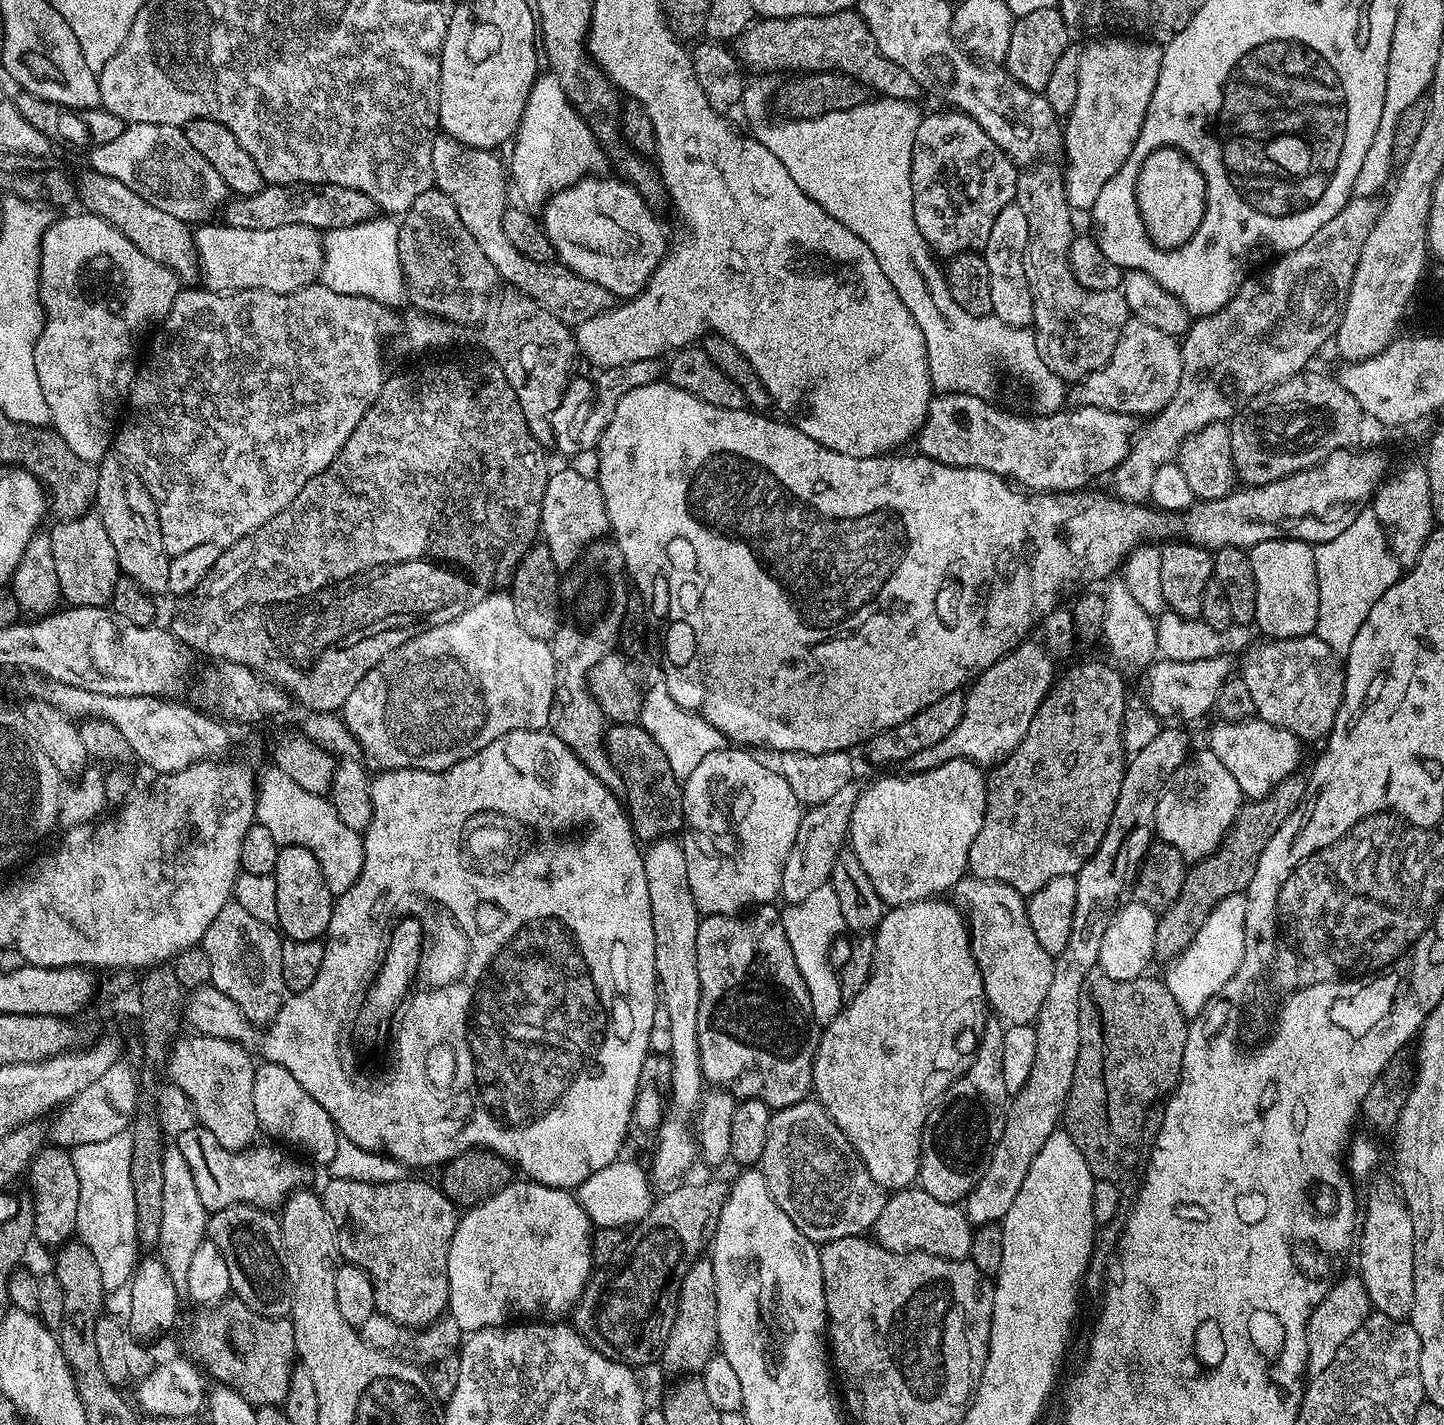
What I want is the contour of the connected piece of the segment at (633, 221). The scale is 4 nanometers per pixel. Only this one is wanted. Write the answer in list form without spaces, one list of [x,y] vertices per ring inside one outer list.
[[[593,174],[584,177],[577,184],[554,194],[542,209],[544,233],[556,251],[556,260],[565,264],[574,274],[590,282],[598,282],[616,298],[631,298],[648,285],[648,279],[664,257],[664,232],[651,212],[649,201],[645,200],[631,184],[623,179],[611,180],[608,174]]]

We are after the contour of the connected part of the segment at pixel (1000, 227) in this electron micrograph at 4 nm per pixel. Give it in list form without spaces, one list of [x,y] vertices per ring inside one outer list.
[[[1015,204],[1006,206],[994,220],[993,229],[982,250],[987,270],[990,273],[990,300],[992,313],[1010,326],[1027,328],[1033,325],[1033,295],[1026,279],[1025,250],[1029,238],[1026,214]]]

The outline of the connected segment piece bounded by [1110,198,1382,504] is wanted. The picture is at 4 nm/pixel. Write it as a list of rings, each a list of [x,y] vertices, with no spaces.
[[[1353,198],[1349,200],[1347,206],[1338,214],[1334,214],[1334,218],[1330,218],[1330,222],[1326,222],[1326,226],[1322,226],[1322,230],[1318,230],[1318,234],[1314,234],[1314,238],[1309,238],[1308,241],[1302,242],[1302,246],[1298,246],[1298,250],[1293,252],[1285,252],[1279,257],[1277,264],[1272,264],[1265,270],[1261,276],[1256,274],[1249,275],[1248,279],[1240,286],[1240,290],[1234,294],[1234,298],[1222,310],[1218,310],[1209,316],[1202,316],[1193,319],[1188,325],[1187,332],[1182,337],[1180,353],[1182,354],[1182,382],[1178,386],[1178,390],[1174,394],[1174,398],[1170,398],[1170,402],[1164,407],[1161,412],[1155,413],[1147,421],[1148,428],[1144,427],[1139,431],[1139,434],[1131,441],[1128,453],[1124,461],[1110,474],[1112,480],[1111,491],[1114,493],[1115,499],[1122,500],[1130,504],[1139,504],[1147,501],[1151,494],[1151,484],[1155,480],[1155,474],[1164,464],[1175,461],[1176,453],[1180,450],[1180,443],[1192,433],[1202,430],[1206,426],[1210,426],[1219,420],[1228,422],[1232,417],[1240,411],[1244,405],[1249,404],[1255,396],[1261,396],[1276,384],[1280,384],[1286,378],[1291,376],[1299,376],[1309,367],[1308,364],[1316,356],[1316,351],[1323,346],[1324,343],[1331,341],[1335,337],[1340,319],[1344,313],[1346,306],[1346,298],[1350,290],[1350,282],[1354,282],[1354,274],[1358,266],[1358,258],[1362,254],[1362,246],[1366,246],[1366,238],[1370,238],[1370,230],[1374,230],[1376,219],[1380,216],[1381,201],[1376,198]]]

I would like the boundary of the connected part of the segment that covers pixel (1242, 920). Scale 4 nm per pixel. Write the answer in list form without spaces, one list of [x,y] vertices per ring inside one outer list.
[[[1247,895],[1227,896],[1214,906],[1210,918],[1202,922],[1202,930],[1194,938],[1190,946],[1177,960],[1167,965],[1168,973],[1162,976],[1164,985],[1174,994],[1174,1002],[1183,1010],[1185,1016],[1195,1018],[1220,991],[1234,978],[1234,974],[1242,966],[1244,947],[1246,946],[1246,906]]]

